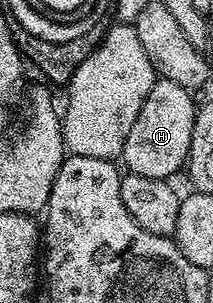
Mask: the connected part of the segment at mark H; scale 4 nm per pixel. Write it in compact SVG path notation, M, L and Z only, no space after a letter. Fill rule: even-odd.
M161 80L155 81L152 92L148 92L148 100L144 100L144 108L140 108L140 116L136 116L136 124L132 124L132 132L128 132L128 140L124 140L124 148L122 149L120 158L121 161L126 161L126 170L132 174L139 174L140 176L152 176L153 178L165 178L167 180L173 179L173 174L177 172L178 169L185 167L187 165L188 159L190 157L190 140L192 137L191 127L188 125L188 114L186 118L186 98L187 95L182 92L176 92L176 88L171 84L171 82L164 82Z

